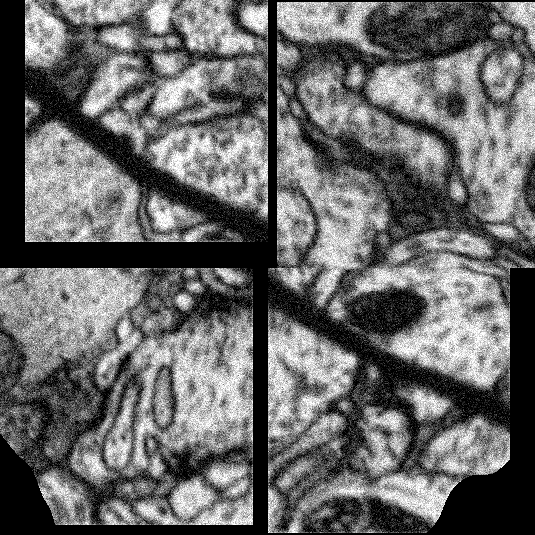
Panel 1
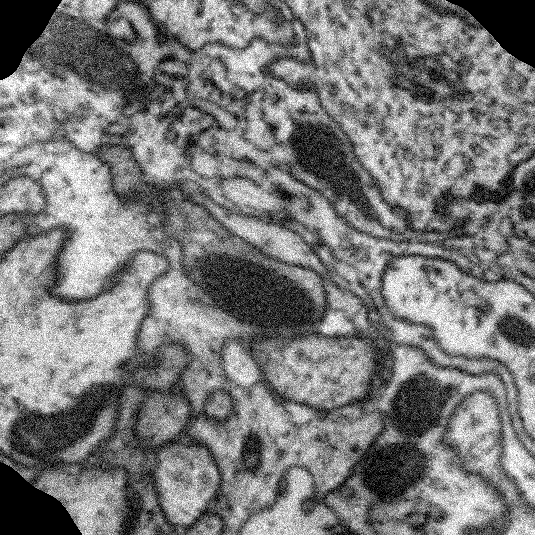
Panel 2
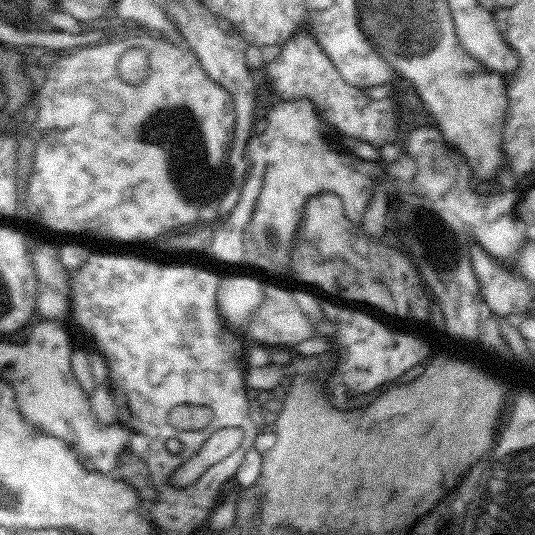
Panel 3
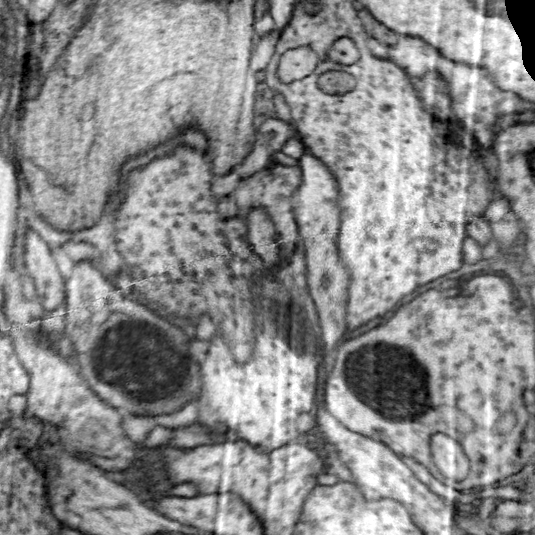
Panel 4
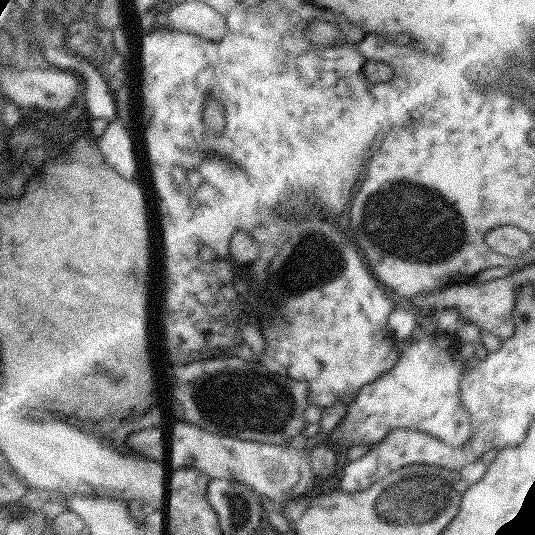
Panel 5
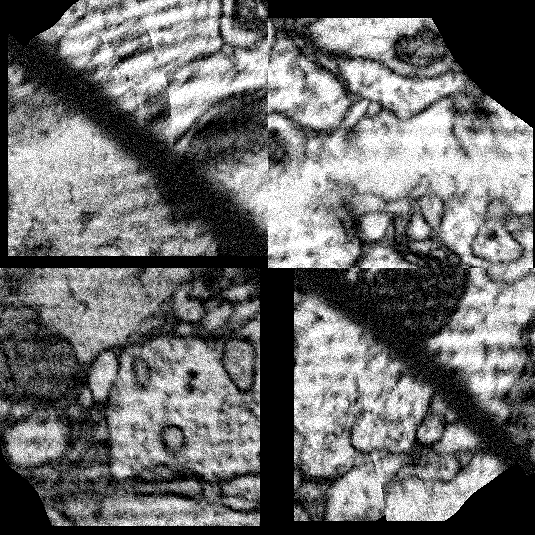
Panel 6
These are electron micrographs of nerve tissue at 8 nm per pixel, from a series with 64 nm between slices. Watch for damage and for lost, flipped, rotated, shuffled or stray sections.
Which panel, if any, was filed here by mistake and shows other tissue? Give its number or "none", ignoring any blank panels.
2

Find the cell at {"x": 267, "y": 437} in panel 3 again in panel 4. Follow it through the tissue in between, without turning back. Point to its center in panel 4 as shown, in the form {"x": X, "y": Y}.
{"x": 264, "y": 46}

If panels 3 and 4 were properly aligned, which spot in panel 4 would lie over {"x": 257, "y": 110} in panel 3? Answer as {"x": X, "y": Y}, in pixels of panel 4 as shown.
{"x": 312, "y": 427}

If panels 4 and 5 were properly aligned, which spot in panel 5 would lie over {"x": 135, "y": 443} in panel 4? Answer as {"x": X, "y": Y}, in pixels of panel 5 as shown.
{"x": 296, "y": 455}

